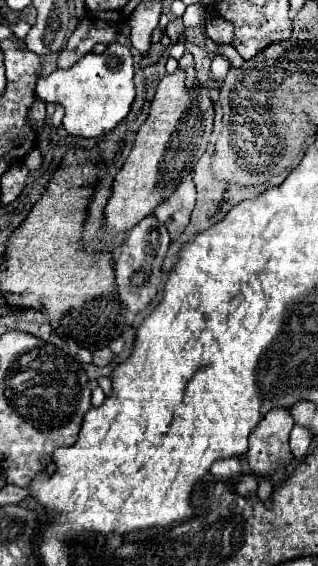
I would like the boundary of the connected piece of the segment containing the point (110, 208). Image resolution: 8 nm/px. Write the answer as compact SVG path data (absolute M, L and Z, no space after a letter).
M182 68L162 78L150 106L150 116L140 128L134 148L114 180L112 198L106 206L106 224L102 226L104 232L126 232L144 216L152 214L154 208L174 192L182 176L186 176L204 154L212 134L212 100L208 90L200 90L198 86L188 92L184 88L184 78Z

